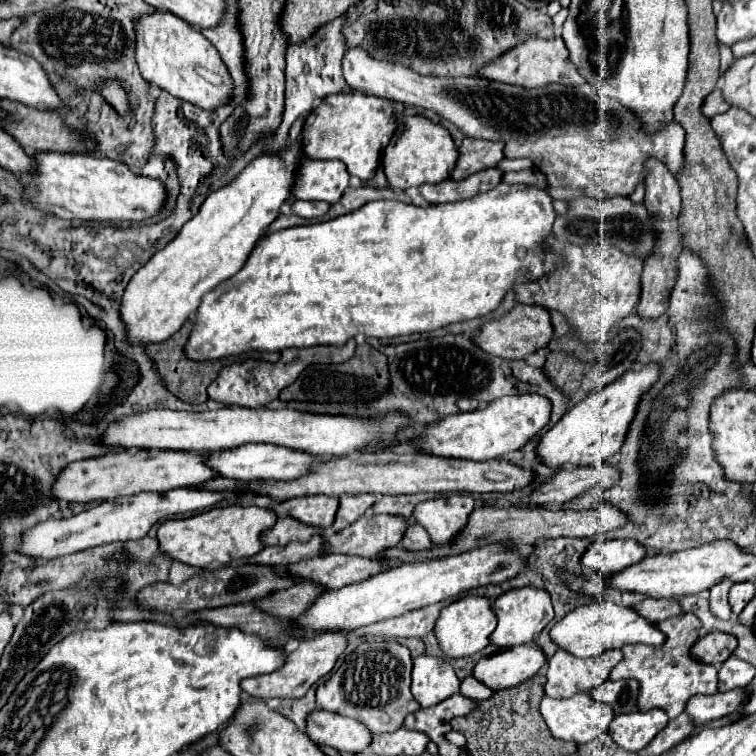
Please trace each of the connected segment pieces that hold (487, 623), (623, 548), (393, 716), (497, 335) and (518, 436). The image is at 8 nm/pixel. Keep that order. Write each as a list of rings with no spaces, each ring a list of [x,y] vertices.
[[[465,596],[441,610],[441,616],[437,618],[435,624],[435,638],[439,642],[439,648],[447,658],[463,658],[463,656],[473,656],[481,652],[489,644],[489,634],[495,630],[495,614],[491,610],[489,598],[481,596]]]
[[[595,540],[581,558],[585,574],[601,574],[603,580],[613,578],[621,570],[639,564],[645,558],[645,548],[635,540]]]
[[[363,642],[327,682],[317,686],[317,708],[355,718],[365,724],[371,734],[395,732],[403,726],[409,712],[421,708],[409,690],[411,668],[413,662],[407,646],[397,642]]]
[[[517,304],[503,318],[483,324],[481,332],[475,336],[475,342],[479,348],[489,350],[489,354],[495,354],[507,360],[525,360],[529,354],[541,348],[547,348],[547,344],[551,342],[551,336],[553,336],[553,326],[551,326],[551,314],[547,308]]]
[[[517,394],[503,396],[473,412],[459,412],[455,416],[439,420],[435,426],[425,426],[417,438],[417,448],[435,456],[465,458],[465,460],[491,460],[509,452],[521,450],[531,438],[535,438],[551,418],[551,400],[541,394]]]

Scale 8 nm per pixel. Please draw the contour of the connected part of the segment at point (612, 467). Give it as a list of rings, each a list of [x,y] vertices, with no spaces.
[[[603,462],[597,466],[569,466],[557,470],[557,474],[531,494],[529,502],[537,506],[561,506],[591,488],[607,490],[619,482],[621,472],[617,462]]]

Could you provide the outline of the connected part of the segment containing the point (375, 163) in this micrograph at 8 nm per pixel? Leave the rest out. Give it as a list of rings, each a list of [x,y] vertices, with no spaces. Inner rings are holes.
[[[333,94],[321,100],[317,110],[305,120],[303,150],[313,160],[341,160],[351,176],[369,182],[379,168],[381,154],[397,130],[397,112],[393,102],[371,94]]]

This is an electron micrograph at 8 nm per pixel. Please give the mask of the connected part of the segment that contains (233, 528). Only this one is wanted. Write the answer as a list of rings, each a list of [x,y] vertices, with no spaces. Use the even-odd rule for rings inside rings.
[[[227,506],[227,508],[211,508],[207,512],[195,514],[191,518],[175,518],[165,520],[159,530],[159,548],[173,560],[179,560],[189,566],[197,566],[201,570],[237,564],[245,556],[255,556],[263,544],[259,534],[275,524],[277,516],[273,510],[257,508],[257,506]]]

